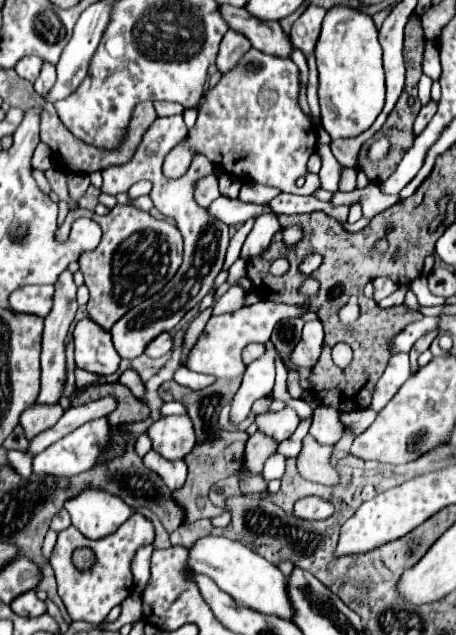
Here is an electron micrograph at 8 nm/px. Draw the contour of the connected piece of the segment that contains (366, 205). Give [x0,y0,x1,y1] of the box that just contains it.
[331,183,400,219]

